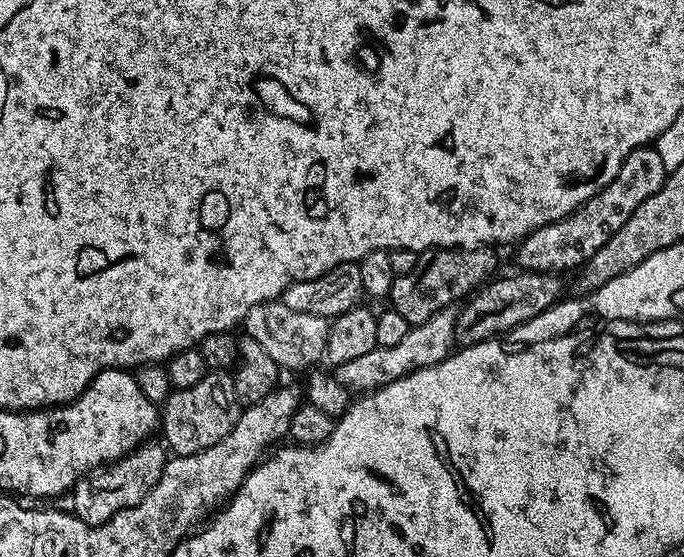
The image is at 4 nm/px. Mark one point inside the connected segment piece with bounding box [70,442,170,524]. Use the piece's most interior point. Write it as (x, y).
(103, 492)

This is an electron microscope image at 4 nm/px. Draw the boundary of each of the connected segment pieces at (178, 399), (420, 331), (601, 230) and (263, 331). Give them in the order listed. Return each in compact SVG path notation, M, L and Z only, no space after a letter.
M209 370L202 382L195 386L177 388L168 393L158 412L158 428L164 437L163 443L169 453L177 456L198 454L226 438L238 422L242 405L235 393L235 382L231 371Z
M443 308L438 314L426 318L426 322L411 325L408 333L403 335L402 342L395 343L394 346L382 346L377 344L370 354L362 354L359 358L354 358L350 362L342 362L335 365L334 375L342 386L346 386L349 393L367 394L375 392L377 388L386 386L390 382L398 382L398 378L406 378L412 372L417 372L423 368L429 368L435 364L441 364L453 351L456 338L456 312L452 308Z
M655 146L634 149L622 162L616 177L605 188L595 192L585 204L575 208L566 218L542 226L519 241L518 247L515 249L515 251L517 250L516 260L520 263L517 265L526 272L562 274L566 272L566 268L579 269L599 248L606 246L606 242L610 242L610 238L614 238L614 234L618 234L618 230L622 230L626 218L630 218L630 214L634 214L634 210L638 210L638 206L642 202L646 202L646 198L650 198L650 194L654 194L664 185L665 175L662 157L659 156Z
M277 298L275 300L267 300L266 302L262 302L258 306L254 306L254 310L250 310L246 314L246 318L242 321L242 328L245 328L244 332L246 336L250 339L254 339L254 341L258 342L259 345L263 347L264 350L268 354L270 354L271 358L274 358L274 362L277 363L277 366L281 370L287 370L287 368L308 368L311 369L313 366L311 364L316 364L319 360L323 361L325 359L324 351L326 350L326 338L328 337L328 325L330 323L329 317L327 316L319 316L318 314L302 314L298 310L290 310L290 306L286 306L283 302L283 299Z

